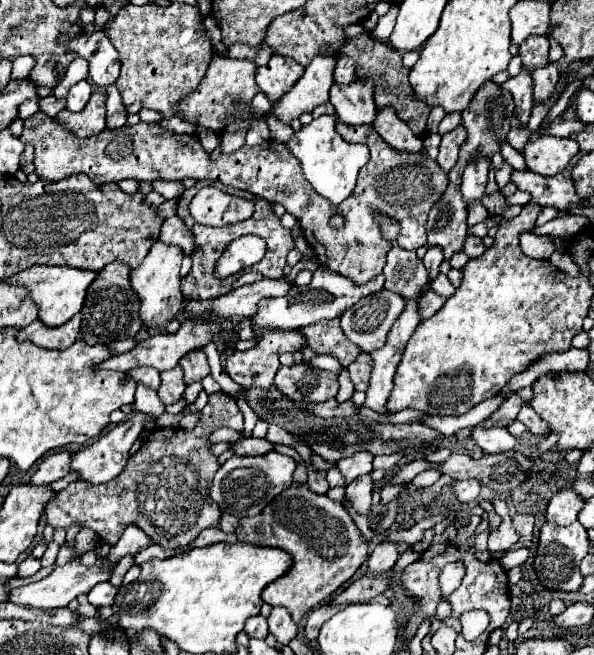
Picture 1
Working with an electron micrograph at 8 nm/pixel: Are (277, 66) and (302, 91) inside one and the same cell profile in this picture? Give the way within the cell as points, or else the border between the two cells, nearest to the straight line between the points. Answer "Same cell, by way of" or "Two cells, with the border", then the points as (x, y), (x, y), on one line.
Two cells, with the border (272, 105), (294, 87), (297, 80), (302, 77), (305, 66)

